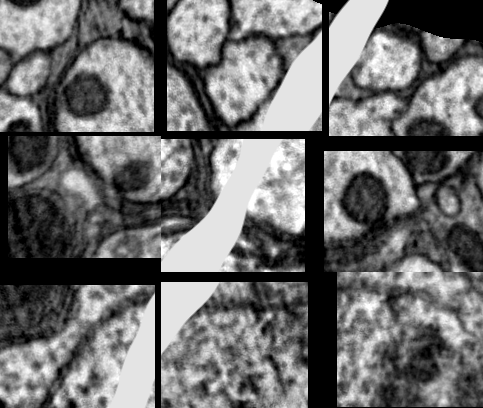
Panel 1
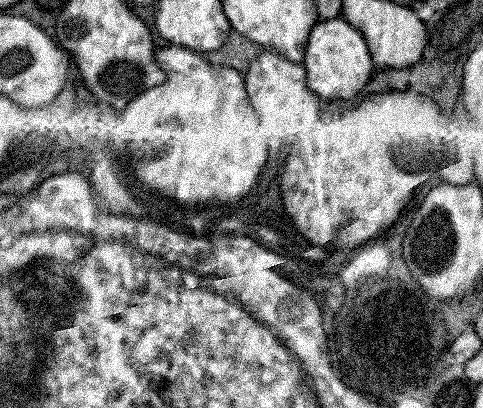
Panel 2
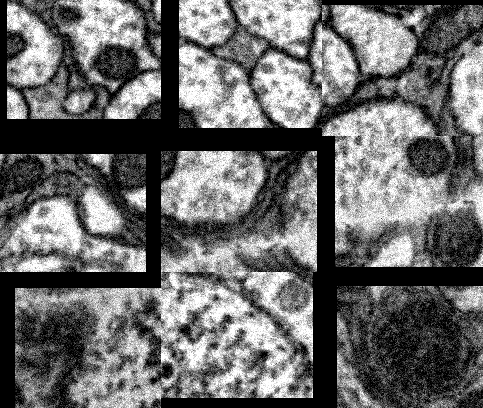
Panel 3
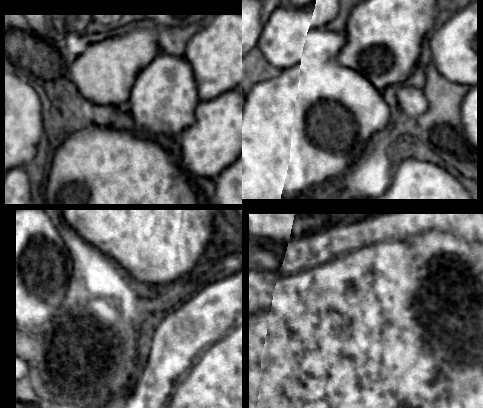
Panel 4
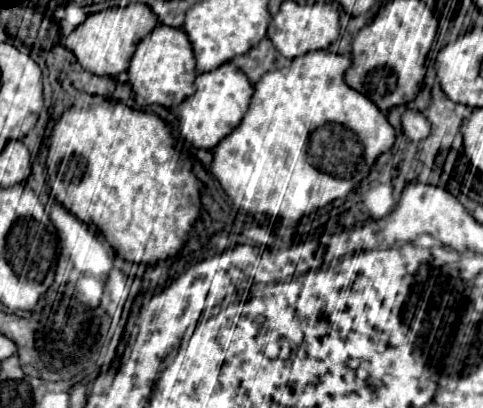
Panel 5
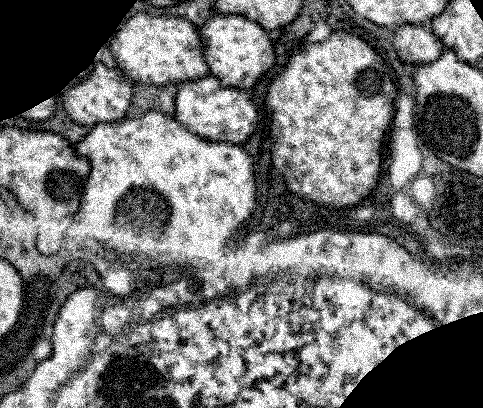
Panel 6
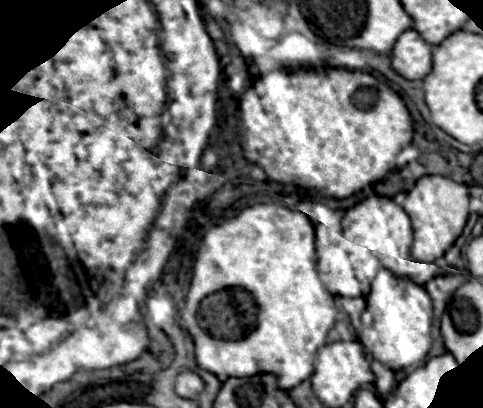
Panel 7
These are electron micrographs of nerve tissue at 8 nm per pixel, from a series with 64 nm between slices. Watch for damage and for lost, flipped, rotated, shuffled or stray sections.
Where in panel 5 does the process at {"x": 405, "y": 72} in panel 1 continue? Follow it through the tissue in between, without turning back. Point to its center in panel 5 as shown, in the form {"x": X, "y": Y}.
{"x": 298, "y": 29}

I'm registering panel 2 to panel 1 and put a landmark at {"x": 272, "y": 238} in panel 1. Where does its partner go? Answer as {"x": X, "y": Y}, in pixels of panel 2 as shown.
{"x": 204, "y": 210}

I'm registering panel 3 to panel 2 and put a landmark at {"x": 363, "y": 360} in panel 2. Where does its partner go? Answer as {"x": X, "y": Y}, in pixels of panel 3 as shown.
{"x": 389, "y": 371}

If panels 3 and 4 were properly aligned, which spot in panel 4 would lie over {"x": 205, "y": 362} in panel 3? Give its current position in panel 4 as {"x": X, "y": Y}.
{"x": 272, "y": 364}

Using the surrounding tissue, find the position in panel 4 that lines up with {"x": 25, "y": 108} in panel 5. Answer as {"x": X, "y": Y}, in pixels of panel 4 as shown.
{"x": 26, "y": 138}

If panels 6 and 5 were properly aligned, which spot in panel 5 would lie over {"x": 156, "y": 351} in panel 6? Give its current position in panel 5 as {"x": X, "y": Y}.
{"x": 390, "y": 282}

